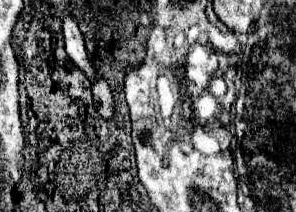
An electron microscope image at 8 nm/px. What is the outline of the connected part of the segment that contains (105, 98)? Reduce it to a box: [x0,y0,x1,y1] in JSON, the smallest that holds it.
[92,79,114,119]

